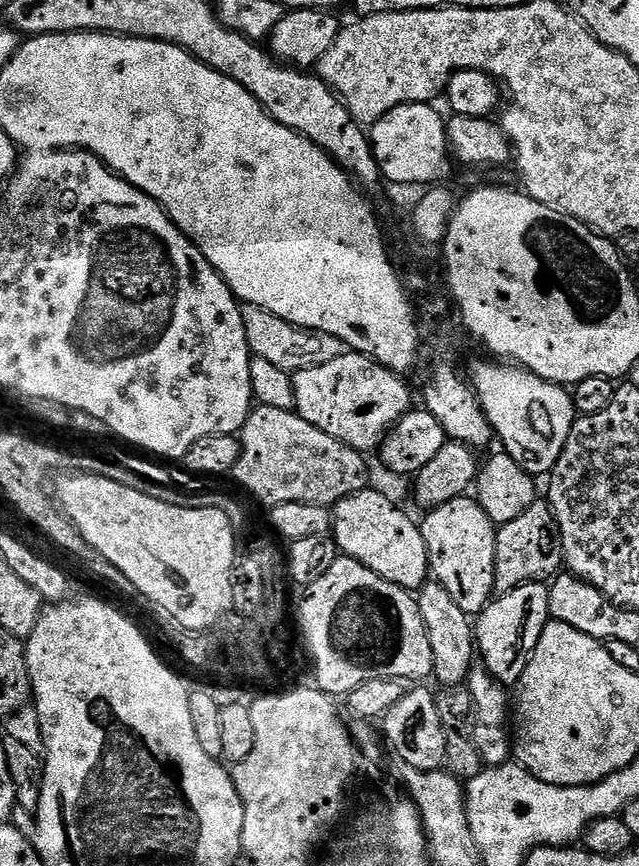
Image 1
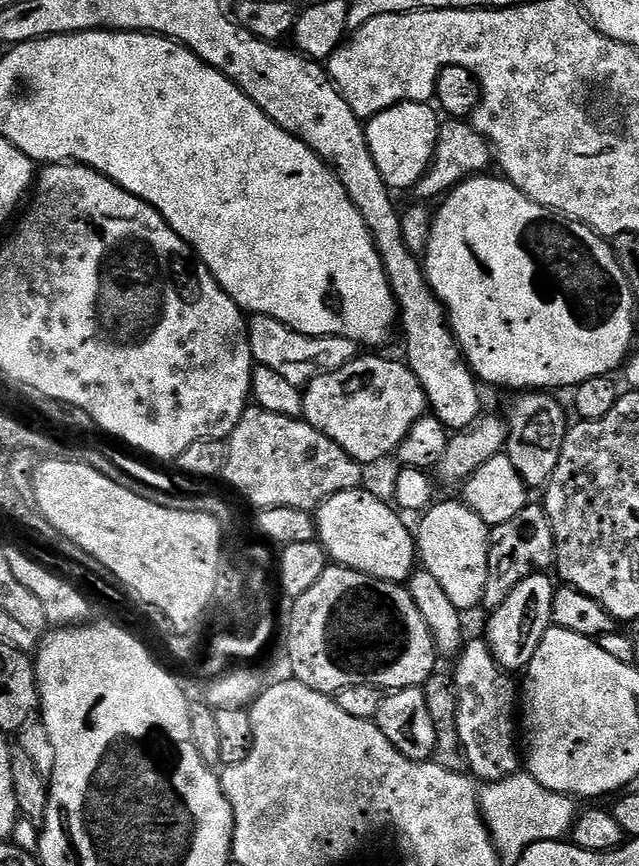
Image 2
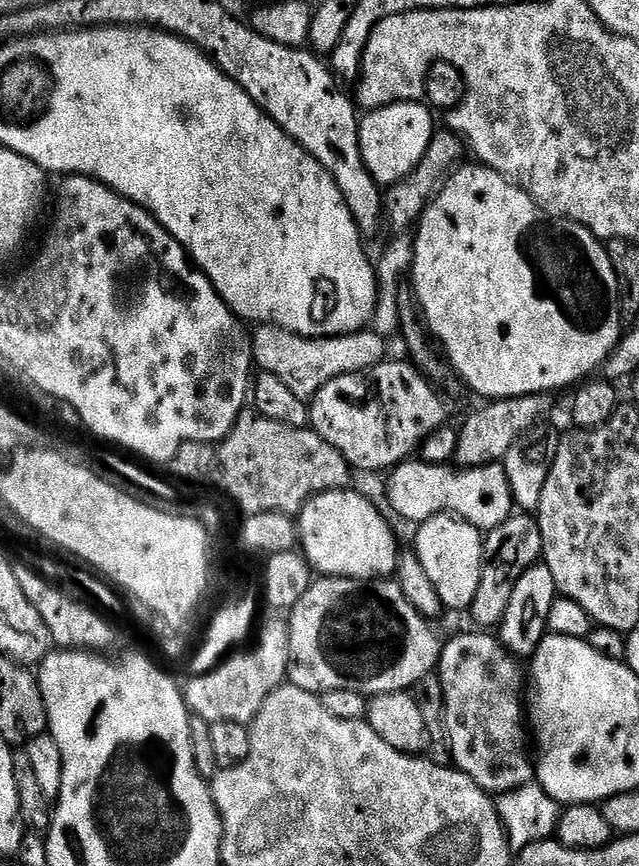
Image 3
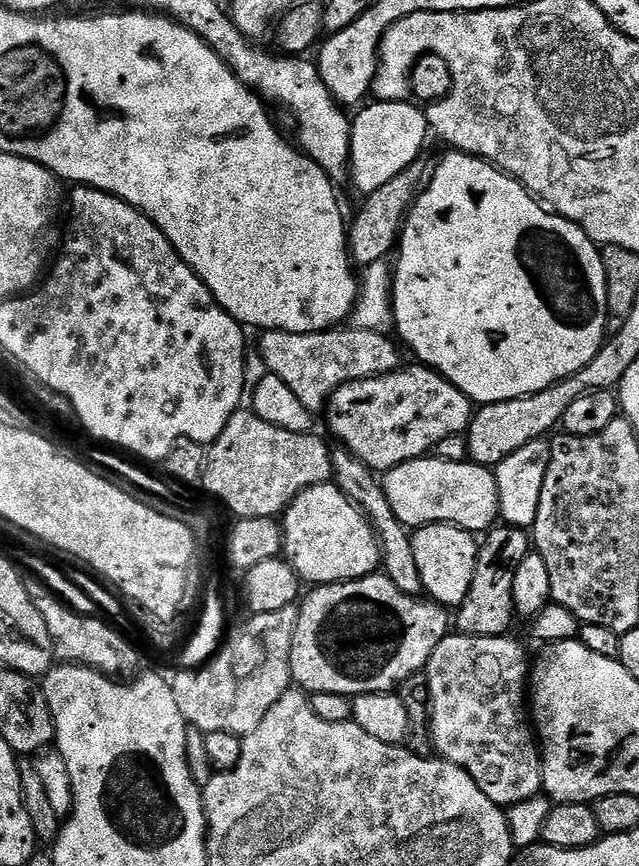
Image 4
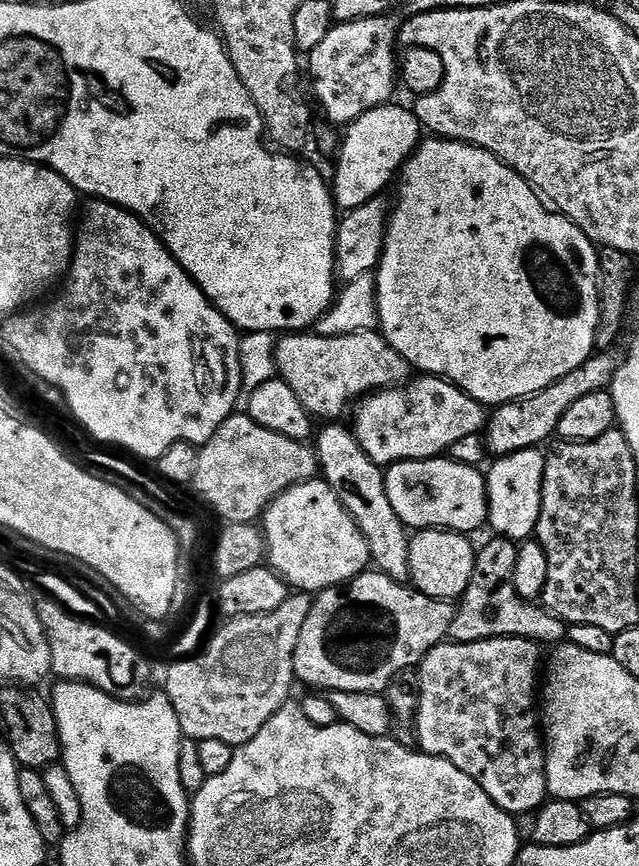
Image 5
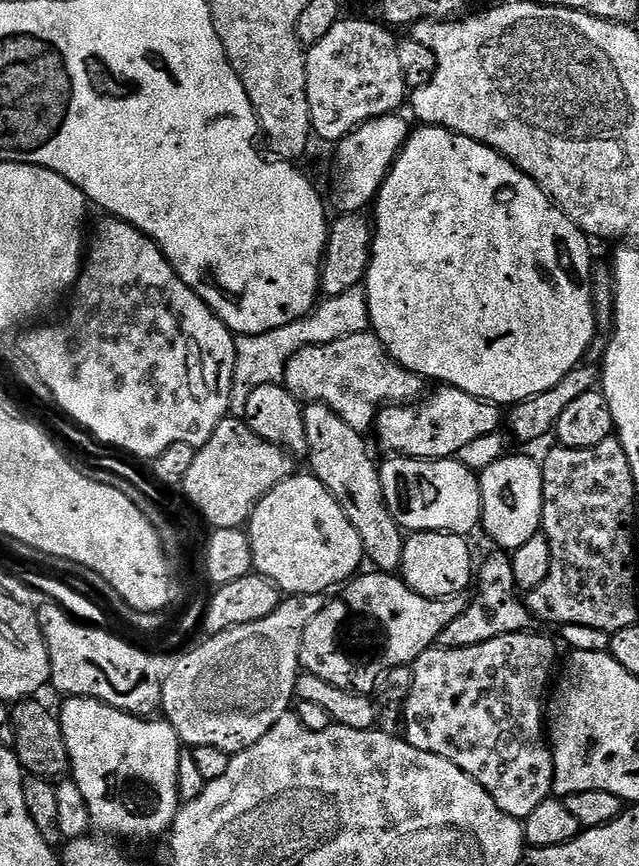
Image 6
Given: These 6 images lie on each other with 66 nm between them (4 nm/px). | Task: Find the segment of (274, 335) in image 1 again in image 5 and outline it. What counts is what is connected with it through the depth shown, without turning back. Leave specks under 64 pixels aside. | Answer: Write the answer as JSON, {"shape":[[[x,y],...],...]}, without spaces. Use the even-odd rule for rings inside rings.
{"shape":[[[379,331],[334,337],[319,334],[286,334],[275,343],[275,357],[279,379],[284,380],[286,386],[294,390],[294,394],[298,394],[298,402],[302,402],[302,406],[306,406],[306,410],[314,418],[319,418],[323,412],[336,412],[343,417],[365,396],[381,392],[384,388],[398,388],[407,384],[414,372],[412,365],[406,362],[406,358],[402,358],[402,354],[398,354],[398,350],[394,350],[384,341]]]}

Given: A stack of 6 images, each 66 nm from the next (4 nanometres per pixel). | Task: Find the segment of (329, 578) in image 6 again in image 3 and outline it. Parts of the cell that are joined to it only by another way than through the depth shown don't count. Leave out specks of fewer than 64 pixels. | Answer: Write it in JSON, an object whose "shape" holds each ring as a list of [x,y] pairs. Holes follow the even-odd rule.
{"shape":[[[339,488],[312,497],[298,514],[298,544],[302,555],[321,577],[341,576],[351,580],[383,580],[396,575],[400,566],[401,545],[396,545],[396,532],[388,520],[360,492]]]}

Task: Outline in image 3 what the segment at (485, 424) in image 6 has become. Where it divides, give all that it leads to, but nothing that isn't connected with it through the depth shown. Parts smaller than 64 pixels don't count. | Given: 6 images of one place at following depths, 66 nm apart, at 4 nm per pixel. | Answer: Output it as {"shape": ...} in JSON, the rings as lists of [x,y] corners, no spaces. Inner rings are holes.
{"shape":[[[388,358],[361,372],[342,374],[342,378],[326,382],[326,386],[322,386],[322,390],[318,390],[318,394],[314,394],[308,404],[308,419],[312,431],[326,438],[326,442],[330,442],[330,446],[334,446],[334,450],[338,450],[357,473],[387,473],[397,464],[405,463],[426,437],[434,434],[434,430],[449,423],[448,404],[432,389],[435,388],[433,381],[415,364],[404,360]]]}

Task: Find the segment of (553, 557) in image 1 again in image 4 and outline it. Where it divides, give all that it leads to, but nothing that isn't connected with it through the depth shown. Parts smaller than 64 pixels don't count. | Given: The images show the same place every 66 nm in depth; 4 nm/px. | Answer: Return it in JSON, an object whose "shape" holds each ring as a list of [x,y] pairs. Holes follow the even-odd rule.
{"shape":[[[496,526],[483,537],[478,548],[474,582],[470,582],[470,594],[458,605],[456,624],[465,636],[506,636],[513,630],[512,620],[517,619],[516,607],[512,601],[514,574],[530,551],[529,533],[523,528]]]}

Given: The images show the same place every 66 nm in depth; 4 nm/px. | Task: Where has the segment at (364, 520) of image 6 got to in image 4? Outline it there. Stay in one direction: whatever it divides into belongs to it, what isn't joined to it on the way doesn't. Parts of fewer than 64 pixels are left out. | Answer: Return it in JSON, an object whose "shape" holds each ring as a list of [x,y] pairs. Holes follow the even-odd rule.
{"shape":[[[336,450],[332,453],[332,474],[334,482],[350,498],[360,506],[366,519],[376,531],[376,539],[380,542],[380,559],[382,572],[402,590],[402,594],[419,597],[424,592],[422,574],[418,574],[418,562],[414,562],[414,546],[412,545],[412,532],[404,527],[404,523],[396,517],[390,502],[384,493],[381,477],[371,468],[367,468],[358,457],[347,450]]]}

